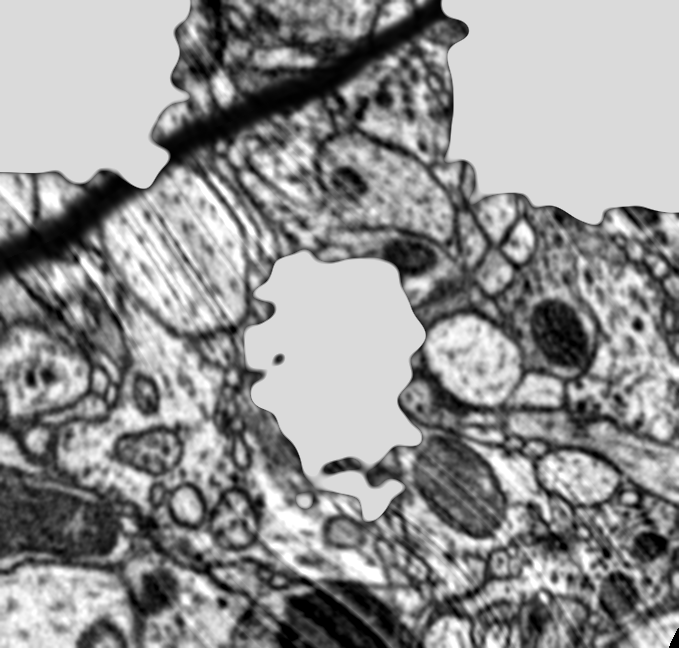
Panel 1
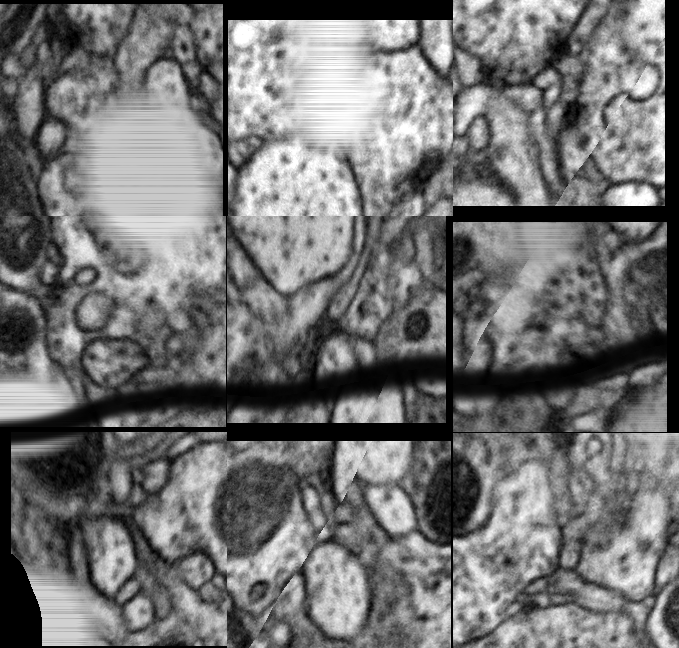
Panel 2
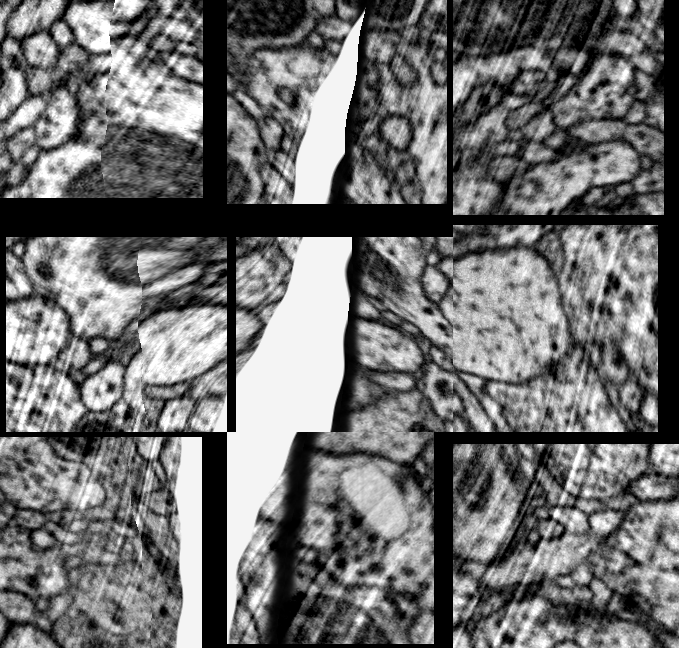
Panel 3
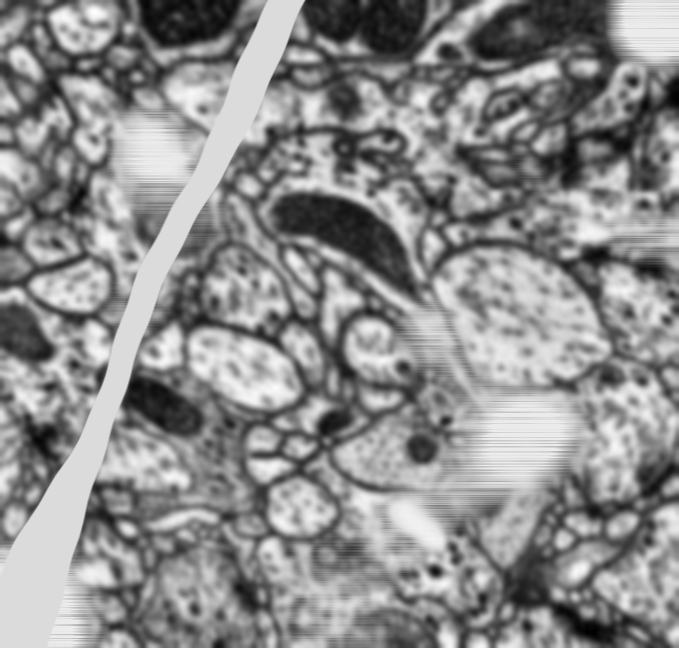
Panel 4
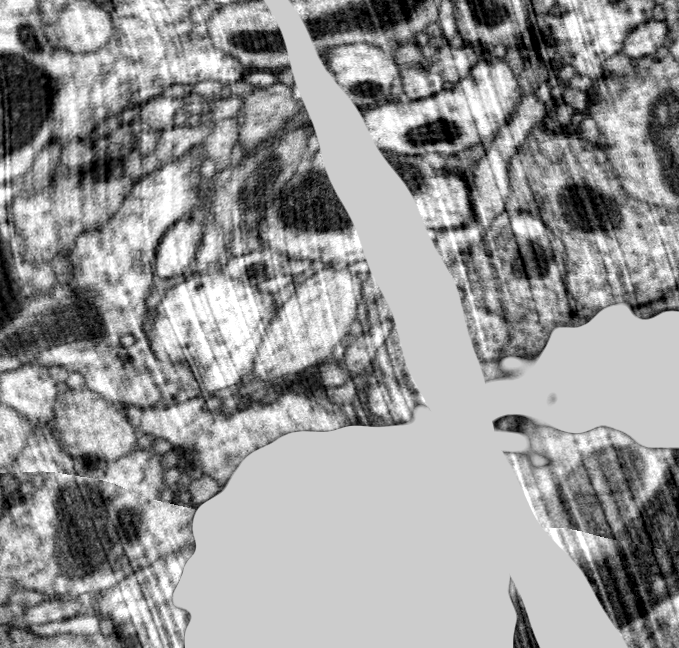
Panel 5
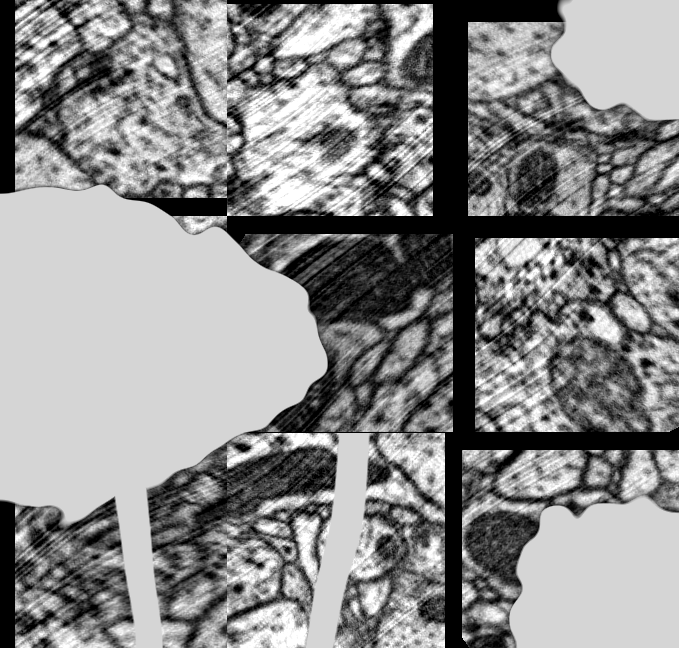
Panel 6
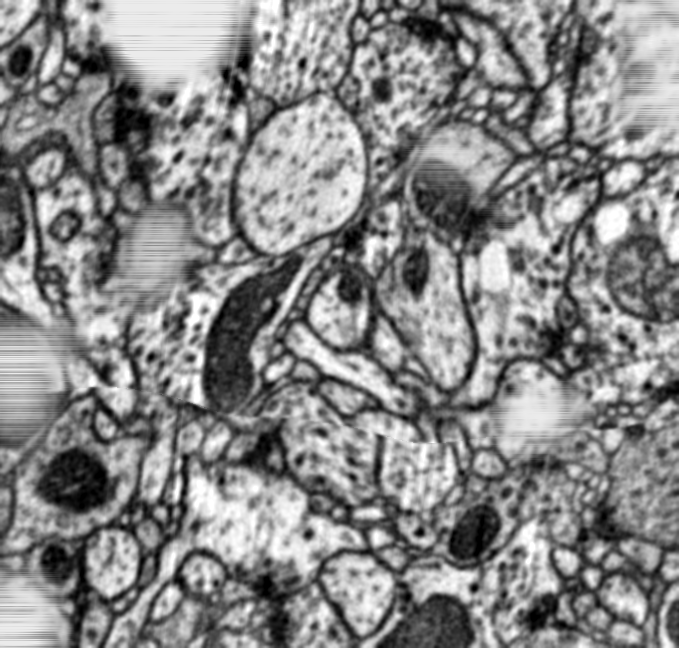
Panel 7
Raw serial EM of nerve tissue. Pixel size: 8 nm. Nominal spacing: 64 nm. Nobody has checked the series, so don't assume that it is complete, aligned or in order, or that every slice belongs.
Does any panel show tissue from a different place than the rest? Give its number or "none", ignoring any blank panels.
5

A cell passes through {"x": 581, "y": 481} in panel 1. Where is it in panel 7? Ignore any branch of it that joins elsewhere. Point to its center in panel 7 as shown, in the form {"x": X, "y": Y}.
{"x": 359, "y": 582}

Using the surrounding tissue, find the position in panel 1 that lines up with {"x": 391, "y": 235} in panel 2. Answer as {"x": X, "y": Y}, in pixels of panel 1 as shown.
{"x": 241, "y": 156}

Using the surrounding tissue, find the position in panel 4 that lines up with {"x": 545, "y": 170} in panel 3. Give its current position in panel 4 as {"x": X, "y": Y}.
{"x": 577, "y": 198}

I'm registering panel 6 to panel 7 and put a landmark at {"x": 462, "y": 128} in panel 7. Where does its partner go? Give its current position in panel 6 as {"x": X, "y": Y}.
{"x": 592, "y": 163}

